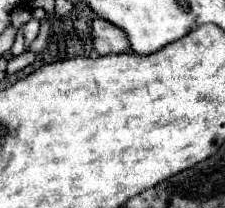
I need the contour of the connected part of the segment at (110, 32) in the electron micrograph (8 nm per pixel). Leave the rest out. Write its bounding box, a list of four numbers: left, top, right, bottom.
[91,19,129,55]

